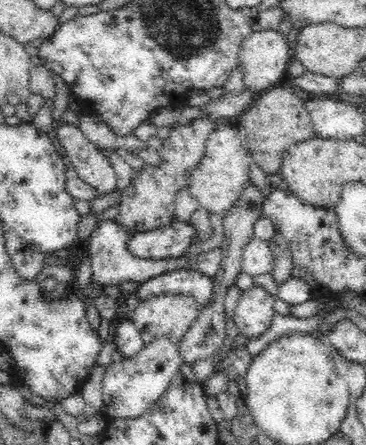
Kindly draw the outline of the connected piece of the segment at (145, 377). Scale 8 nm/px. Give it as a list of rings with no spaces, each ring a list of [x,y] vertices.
[[[165,337],[151,341],[136,357],[122,358],[117,363],[111,363],[102,379],[102,418],[130,419],[142,415],[154,401],[158,401],[182,365],[184,362],[180,358],[178,344]]]

